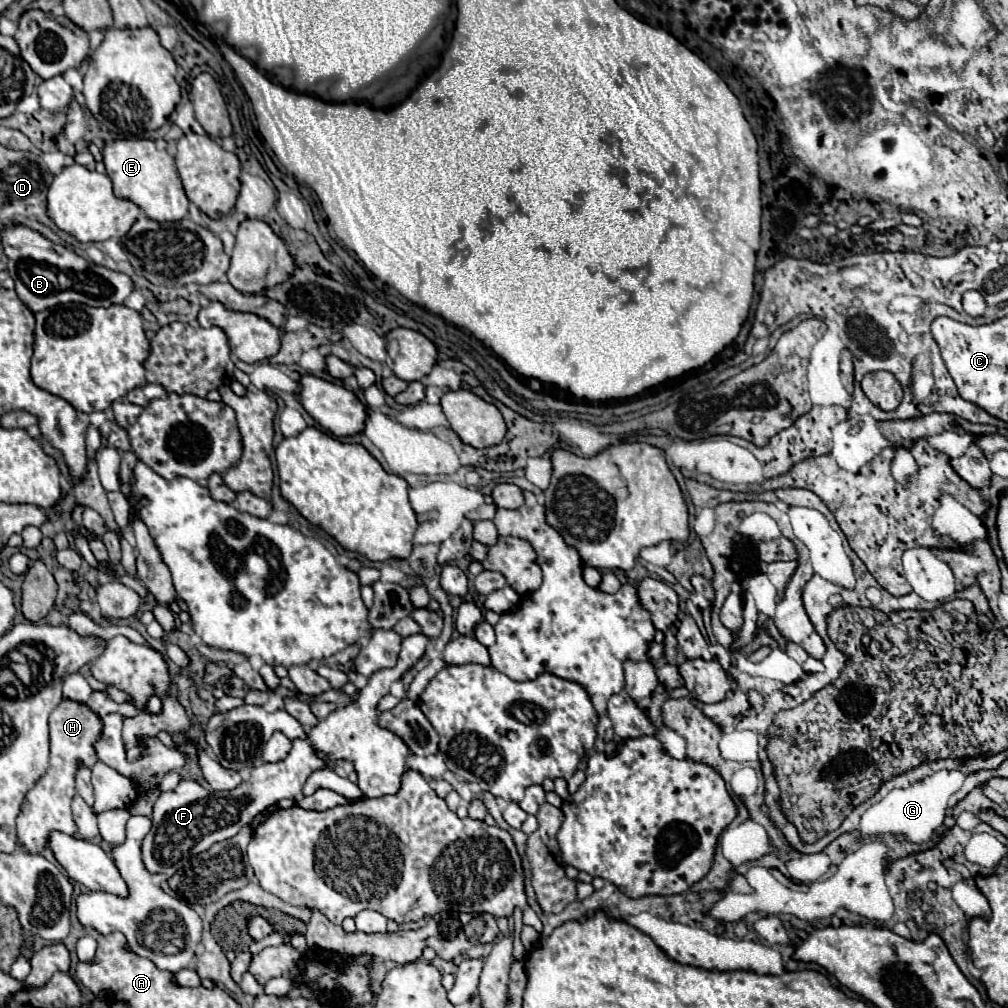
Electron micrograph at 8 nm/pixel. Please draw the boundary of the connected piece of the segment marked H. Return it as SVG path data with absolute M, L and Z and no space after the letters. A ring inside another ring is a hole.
M62 699L62 703L52 711L50 715L50 767L46 775L42 775L34 787L26 793L22 811L18 815L18 841L22 841L24 851L42 851L46 847L48 833L52 829L74 835L76 825L72 819L72 799L78 793L76 791L76 773L80 767L92 769L92 765L98 761L96 755L96 741L102 737L102 719L84 703Z

